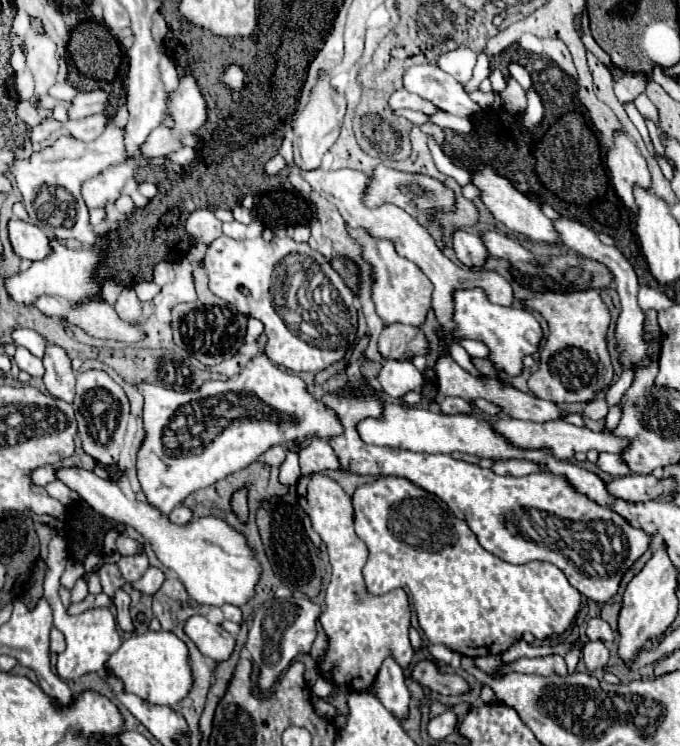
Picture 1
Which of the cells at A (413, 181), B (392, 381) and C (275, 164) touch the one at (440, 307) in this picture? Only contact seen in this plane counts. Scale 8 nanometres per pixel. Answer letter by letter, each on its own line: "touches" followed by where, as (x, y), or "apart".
A: touches (392, 203)
B: apart
C: touches (283, 158)

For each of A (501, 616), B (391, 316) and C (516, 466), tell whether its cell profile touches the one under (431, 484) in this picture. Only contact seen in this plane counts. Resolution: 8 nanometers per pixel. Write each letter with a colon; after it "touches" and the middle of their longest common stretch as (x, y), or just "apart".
A: touches (476, 536)
B: apart
C: touches (514, 475)

